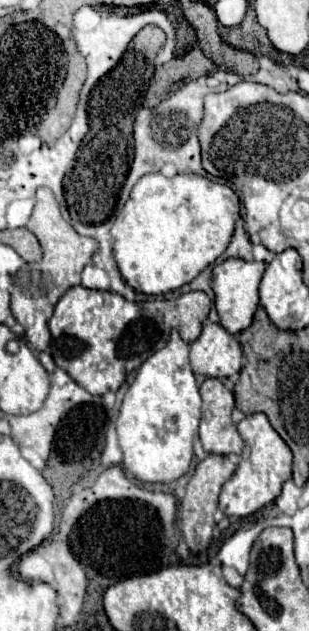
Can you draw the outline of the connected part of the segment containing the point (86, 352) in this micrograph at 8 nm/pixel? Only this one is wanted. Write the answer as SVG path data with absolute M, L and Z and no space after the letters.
M77 285L63 293L49 319L53 337L49 351L55 365L65 369L83 389L91 395L105 395L107 391L117 391L127 373L135 371L145 359L163 349L171 329L179 329L183 341L195 341L209 309L211 301L203 291L189 291L177 299L157 299L141 307L125 301L117 293L91 291Z

